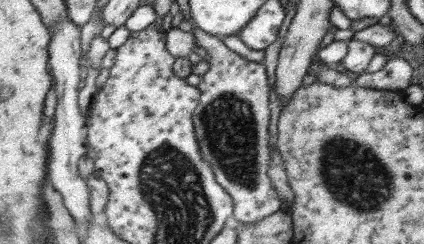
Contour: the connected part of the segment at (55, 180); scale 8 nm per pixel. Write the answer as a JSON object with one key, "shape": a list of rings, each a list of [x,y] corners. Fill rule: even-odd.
{"shape":[[[69,16],[55,23],[51,39],[51,74],[54,76],[54,88],[58,95],[58,106],[52,121],[51,163],[49,184],[55,187],[61,195],[65,206],[78,222],[84,225],[93,220],[91,210],[91,188],[87,177],[79,174],[79,160],[88,151],[88,123],[79,107],[79,84],[81,84],[81,26]]]}

